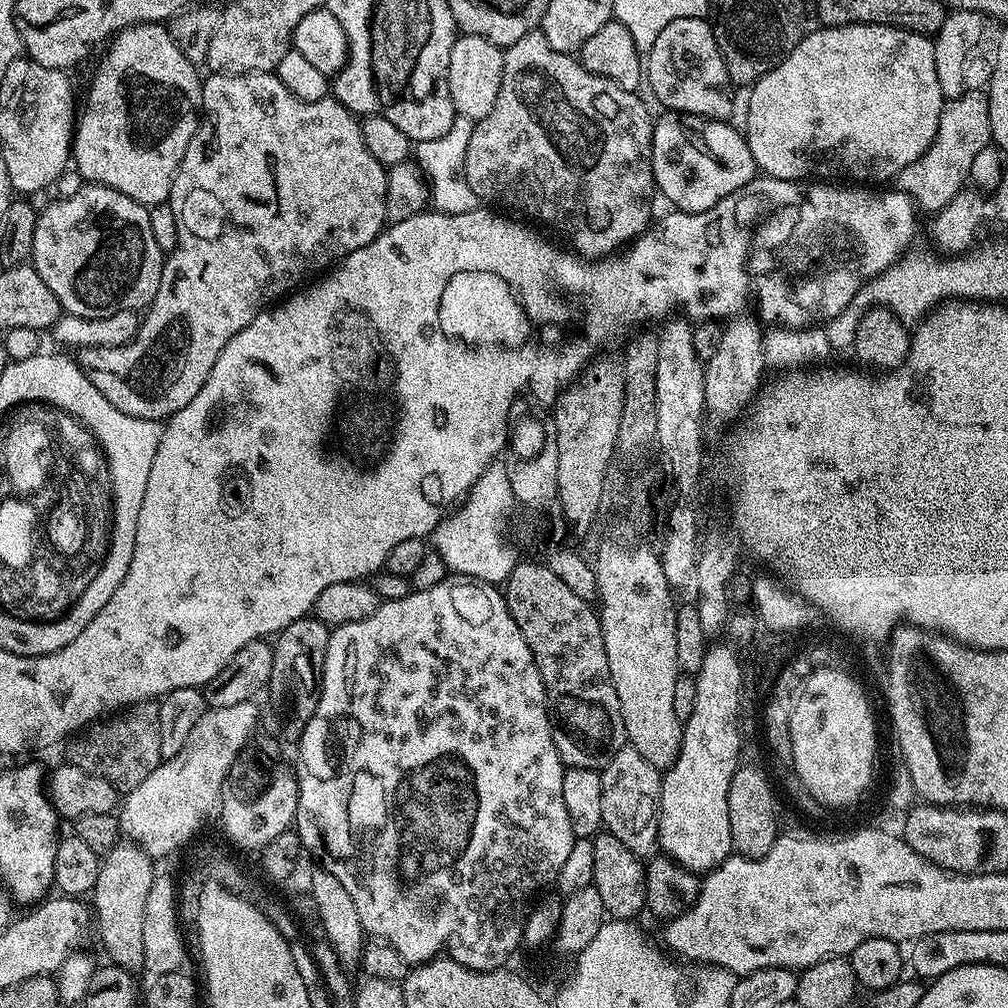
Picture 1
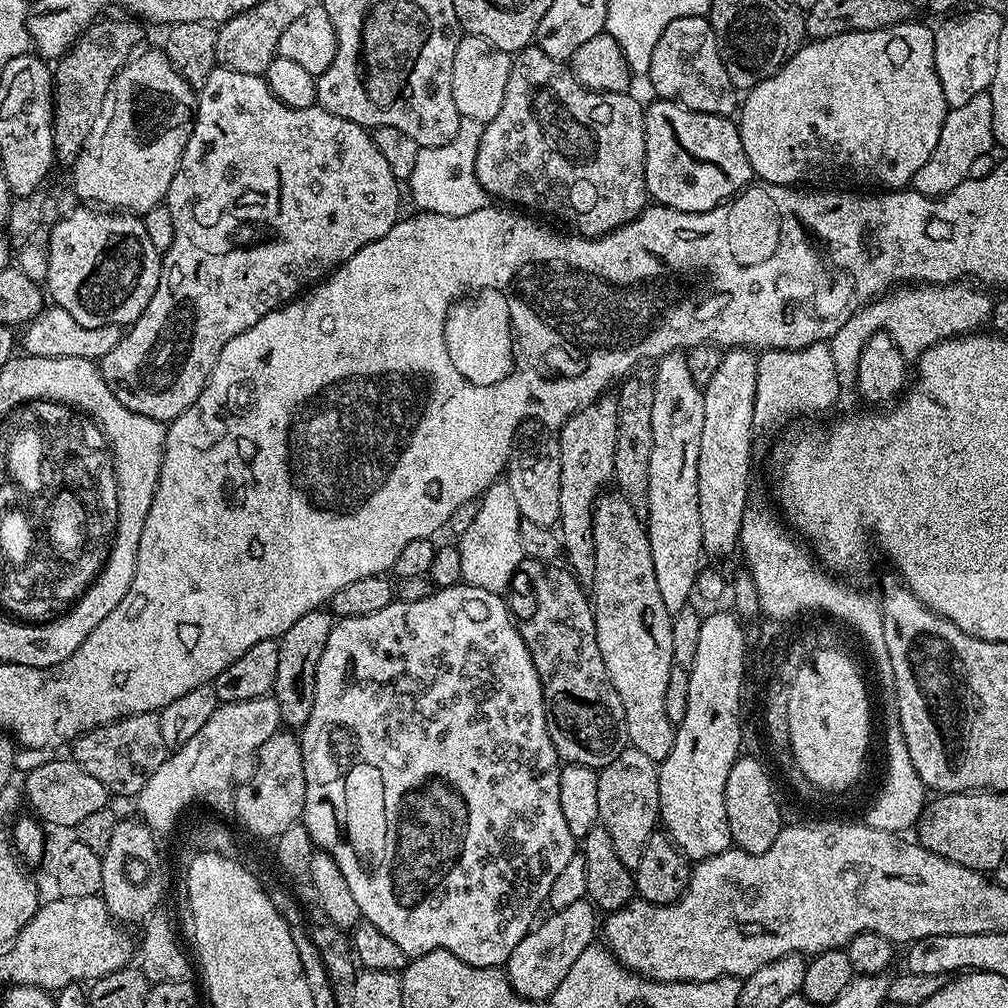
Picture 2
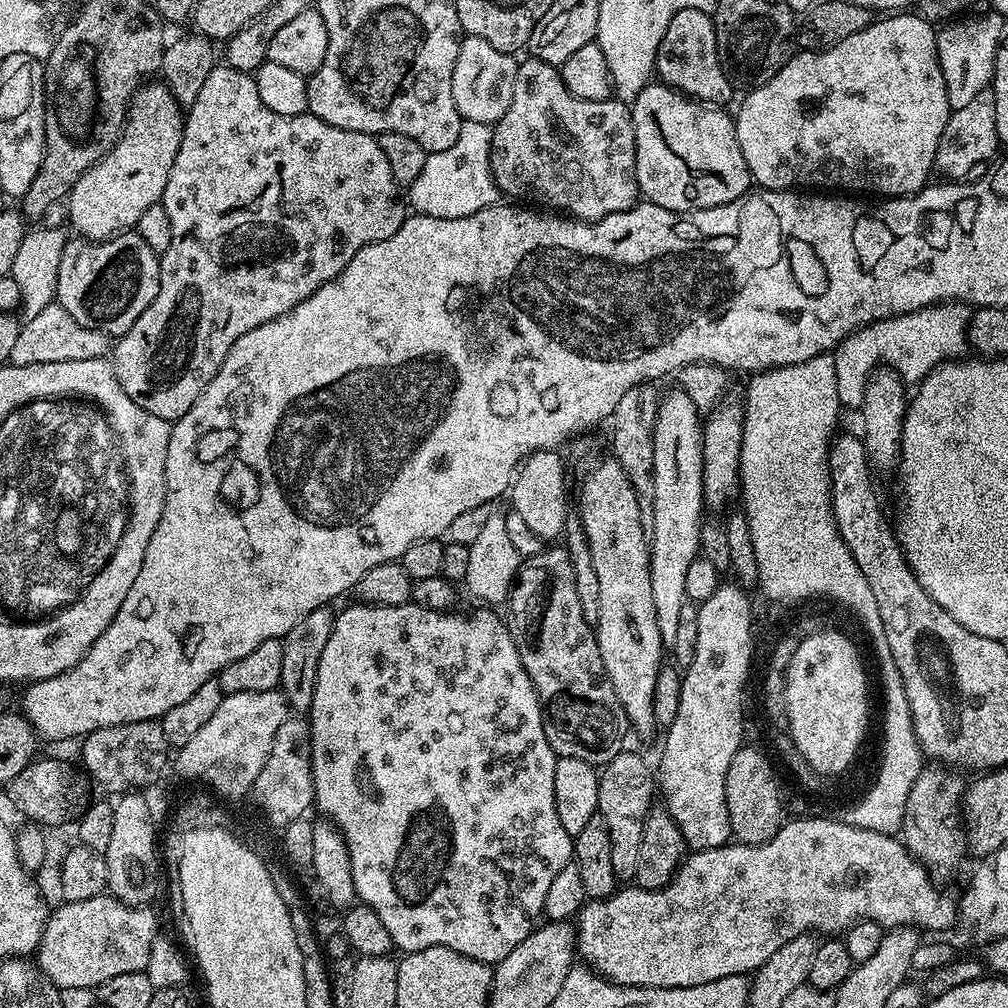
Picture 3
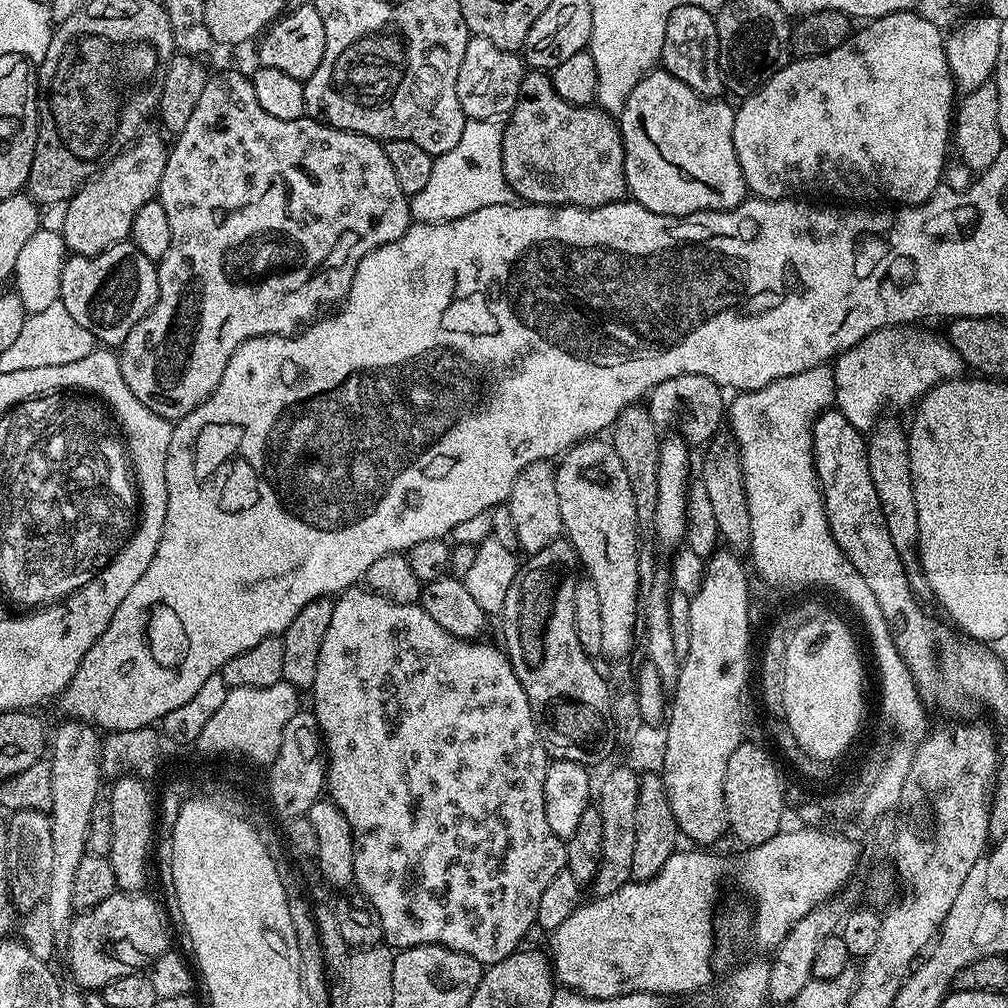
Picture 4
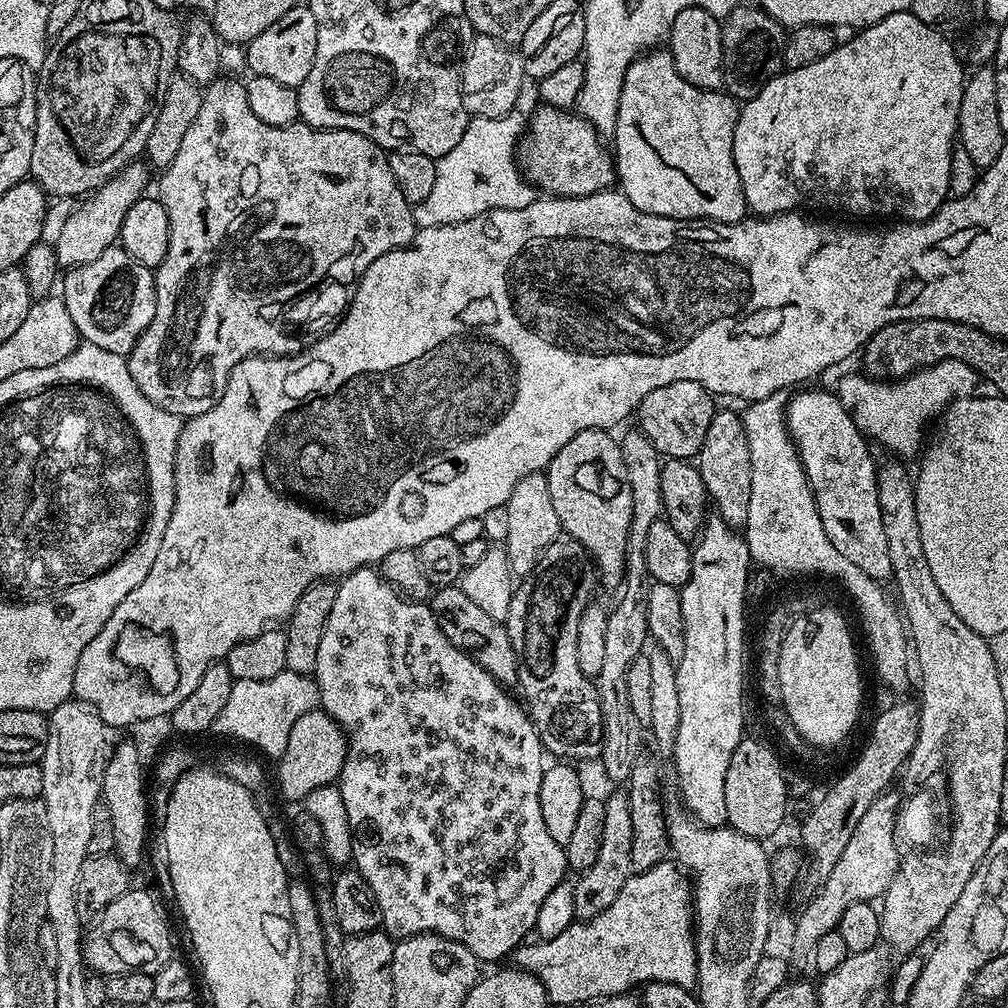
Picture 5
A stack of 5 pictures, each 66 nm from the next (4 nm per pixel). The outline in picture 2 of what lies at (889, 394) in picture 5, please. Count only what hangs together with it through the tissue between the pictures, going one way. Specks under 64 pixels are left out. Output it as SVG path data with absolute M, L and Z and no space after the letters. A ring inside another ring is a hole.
M968 282L926 284L918 292L901 292L895 298L885 294L855 312L850 322L846 322L846 326L842 326L842 330L833 335L828 344L841 389L855 389L858 358L865 342L875 332L895 333L896 340L900 341L904 352L916 355L926 344L931 344L932 340L940 343L942 340L949 340L951 336L966 336L987 325L992 314L993 297L984 296L983 287L964 283Z

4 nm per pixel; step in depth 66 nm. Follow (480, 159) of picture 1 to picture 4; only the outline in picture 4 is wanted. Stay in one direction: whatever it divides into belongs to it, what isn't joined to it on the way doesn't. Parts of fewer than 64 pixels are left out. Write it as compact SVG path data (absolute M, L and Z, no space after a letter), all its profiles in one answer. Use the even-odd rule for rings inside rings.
M544 70L525 71L524 81L520 87L520 95L522 99L512 108L506 123L503 125L504 137L502 138L502 170L506 182L512 188L513 197L529 204L551 204L553 206L571 206L574 208L597 208L603 204L613 204L615 200L625 199L628 183L624 177L624 143L620 137L620 125L609 113L599 106L585 106L566 102L556 93L552 85L551 75Z

